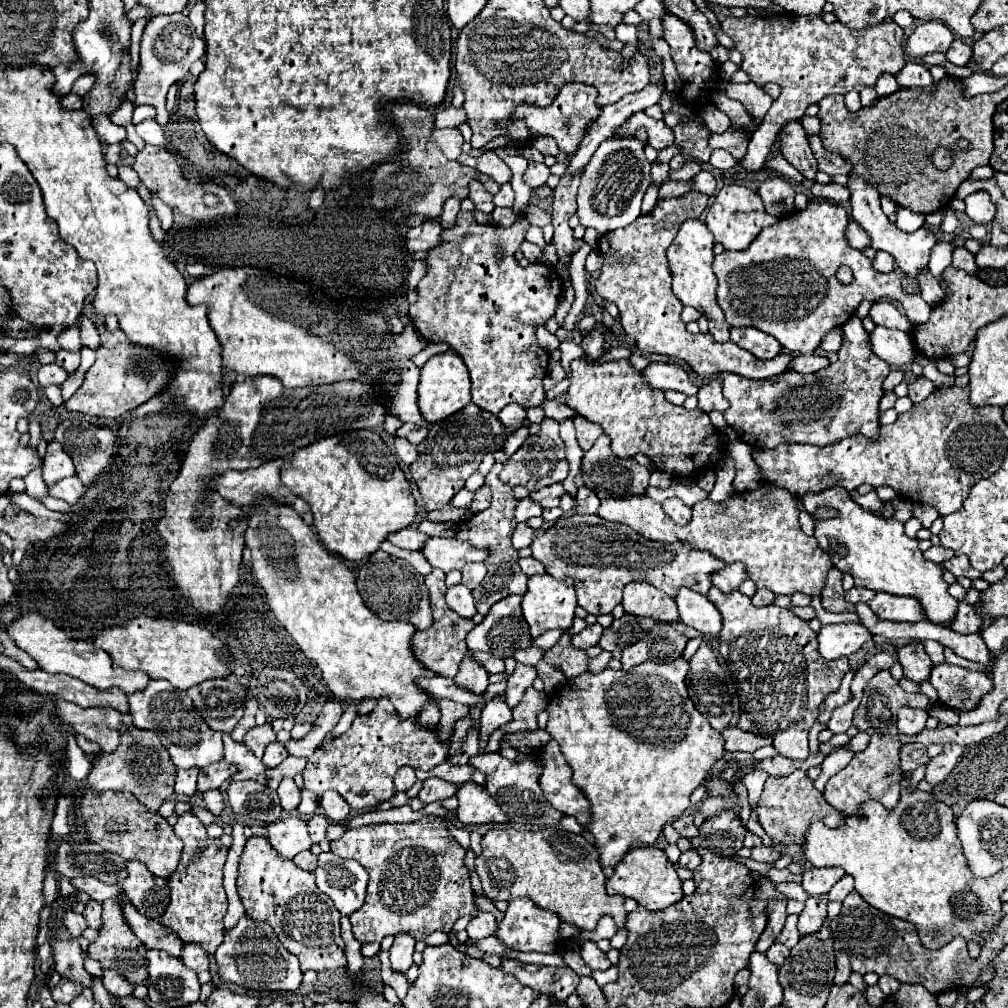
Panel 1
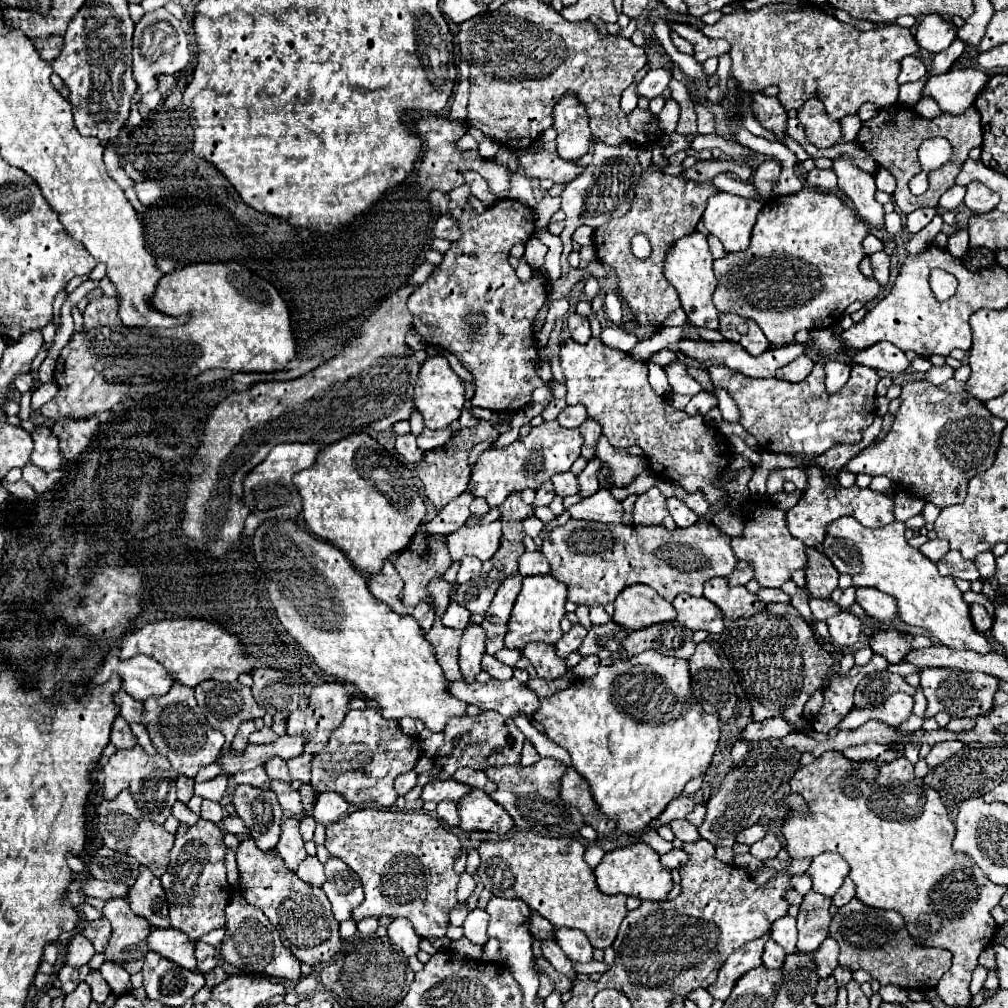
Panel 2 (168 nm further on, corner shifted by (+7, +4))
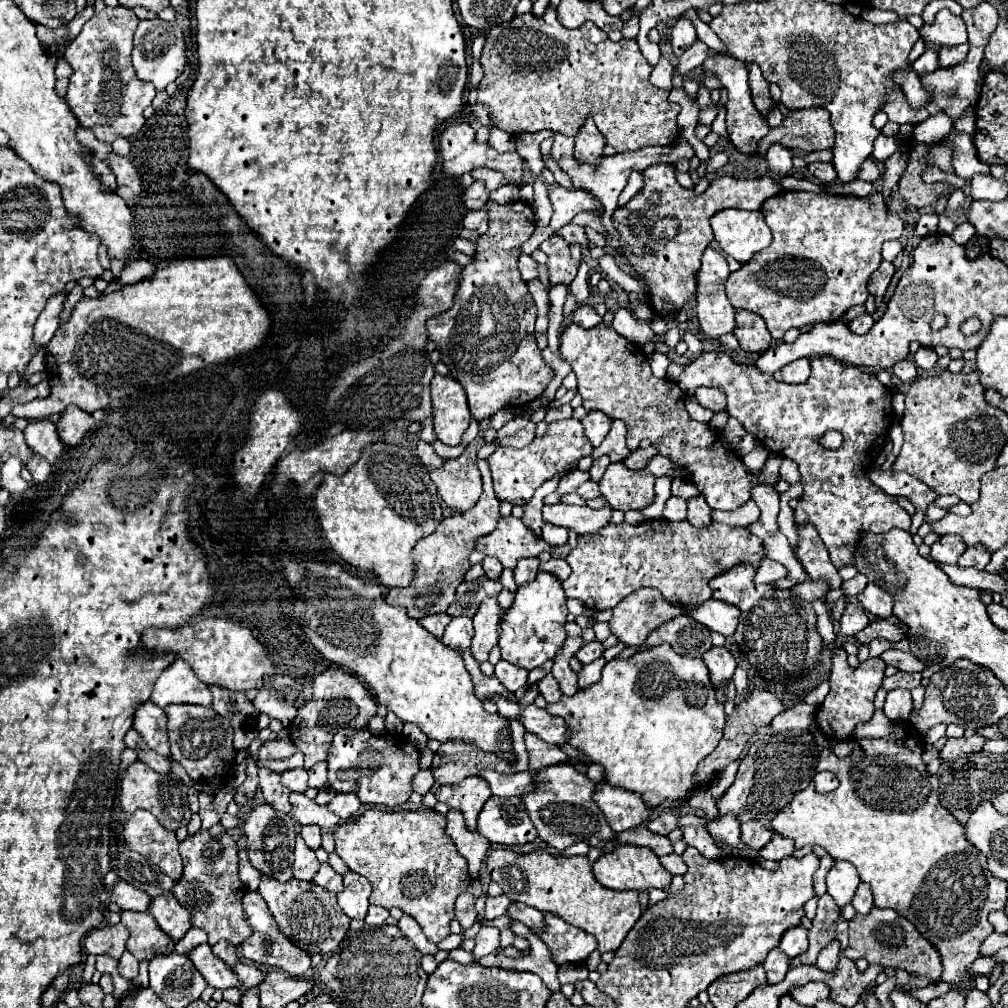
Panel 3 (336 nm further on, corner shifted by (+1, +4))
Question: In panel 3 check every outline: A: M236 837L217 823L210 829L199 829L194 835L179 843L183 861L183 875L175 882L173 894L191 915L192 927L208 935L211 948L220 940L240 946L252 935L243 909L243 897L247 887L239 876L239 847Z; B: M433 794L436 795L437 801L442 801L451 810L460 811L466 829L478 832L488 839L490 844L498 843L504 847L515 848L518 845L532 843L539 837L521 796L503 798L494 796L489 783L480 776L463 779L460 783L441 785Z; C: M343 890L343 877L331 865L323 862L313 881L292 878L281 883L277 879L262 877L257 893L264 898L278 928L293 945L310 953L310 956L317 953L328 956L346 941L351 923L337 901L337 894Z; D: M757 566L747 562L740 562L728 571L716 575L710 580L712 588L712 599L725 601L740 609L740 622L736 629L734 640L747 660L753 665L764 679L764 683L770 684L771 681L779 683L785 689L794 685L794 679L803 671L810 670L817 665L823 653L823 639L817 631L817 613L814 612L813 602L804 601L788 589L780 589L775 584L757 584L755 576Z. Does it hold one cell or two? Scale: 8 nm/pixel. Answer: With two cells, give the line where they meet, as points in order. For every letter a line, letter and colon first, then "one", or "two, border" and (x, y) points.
A: one
B: two, border (492, 795), (477, 814), (476, 831)
C: two, border (312, 881), (324, 888), (336, 894)
D: one

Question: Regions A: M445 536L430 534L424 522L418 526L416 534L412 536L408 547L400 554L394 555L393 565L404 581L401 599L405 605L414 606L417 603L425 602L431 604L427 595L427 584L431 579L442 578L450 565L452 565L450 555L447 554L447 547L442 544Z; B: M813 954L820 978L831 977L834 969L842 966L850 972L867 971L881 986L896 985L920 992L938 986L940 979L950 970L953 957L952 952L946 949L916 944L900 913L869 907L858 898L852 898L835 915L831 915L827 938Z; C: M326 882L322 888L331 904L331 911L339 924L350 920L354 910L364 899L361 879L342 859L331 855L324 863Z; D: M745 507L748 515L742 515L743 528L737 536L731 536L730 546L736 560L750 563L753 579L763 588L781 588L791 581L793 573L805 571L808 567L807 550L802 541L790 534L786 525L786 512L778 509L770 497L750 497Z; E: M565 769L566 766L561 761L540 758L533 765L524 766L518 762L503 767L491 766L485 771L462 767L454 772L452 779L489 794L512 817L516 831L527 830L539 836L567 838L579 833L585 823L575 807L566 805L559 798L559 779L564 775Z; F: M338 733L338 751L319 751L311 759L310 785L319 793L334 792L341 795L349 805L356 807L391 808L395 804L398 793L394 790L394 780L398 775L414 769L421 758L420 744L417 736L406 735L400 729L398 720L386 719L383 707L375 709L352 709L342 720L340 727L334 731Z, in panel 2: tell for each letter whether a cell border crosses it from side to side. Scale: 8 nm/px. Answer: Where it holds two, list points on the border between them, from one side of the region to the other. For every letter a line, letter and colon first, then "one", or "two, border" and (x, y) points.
A: one
B: two, border (827, 937), (830, 936), (838, 945), (837, 962), (839, 965)
C: one
D: one
E: two, border (484, 771), (485, 775), (494, 784), (494, 789), (489, 794)
F: one

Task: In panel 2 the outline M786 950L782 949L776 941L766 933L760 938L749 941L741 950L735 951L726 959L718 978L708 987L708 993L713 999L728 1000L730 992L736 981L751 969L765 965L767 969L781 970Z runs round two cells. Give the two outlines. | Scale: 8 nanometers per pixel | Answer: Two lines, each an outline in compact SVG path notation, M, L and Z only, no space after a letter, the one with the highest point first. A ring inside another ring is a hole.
M766 933L762 935L762 937L746 943L745 946L742 946L741 950L737 950L729 955L729 959L726 959L722 970L718 973L716 982L707 989L714 1000L728 1000L736 981L738 981L744 973L763 965L762 955L764 946L770 939L770 934Z
M770 939L764 946L762 964L765 965L767 969L781 970L785 955L786 950L782 949L782 947L780 947L776 941Z

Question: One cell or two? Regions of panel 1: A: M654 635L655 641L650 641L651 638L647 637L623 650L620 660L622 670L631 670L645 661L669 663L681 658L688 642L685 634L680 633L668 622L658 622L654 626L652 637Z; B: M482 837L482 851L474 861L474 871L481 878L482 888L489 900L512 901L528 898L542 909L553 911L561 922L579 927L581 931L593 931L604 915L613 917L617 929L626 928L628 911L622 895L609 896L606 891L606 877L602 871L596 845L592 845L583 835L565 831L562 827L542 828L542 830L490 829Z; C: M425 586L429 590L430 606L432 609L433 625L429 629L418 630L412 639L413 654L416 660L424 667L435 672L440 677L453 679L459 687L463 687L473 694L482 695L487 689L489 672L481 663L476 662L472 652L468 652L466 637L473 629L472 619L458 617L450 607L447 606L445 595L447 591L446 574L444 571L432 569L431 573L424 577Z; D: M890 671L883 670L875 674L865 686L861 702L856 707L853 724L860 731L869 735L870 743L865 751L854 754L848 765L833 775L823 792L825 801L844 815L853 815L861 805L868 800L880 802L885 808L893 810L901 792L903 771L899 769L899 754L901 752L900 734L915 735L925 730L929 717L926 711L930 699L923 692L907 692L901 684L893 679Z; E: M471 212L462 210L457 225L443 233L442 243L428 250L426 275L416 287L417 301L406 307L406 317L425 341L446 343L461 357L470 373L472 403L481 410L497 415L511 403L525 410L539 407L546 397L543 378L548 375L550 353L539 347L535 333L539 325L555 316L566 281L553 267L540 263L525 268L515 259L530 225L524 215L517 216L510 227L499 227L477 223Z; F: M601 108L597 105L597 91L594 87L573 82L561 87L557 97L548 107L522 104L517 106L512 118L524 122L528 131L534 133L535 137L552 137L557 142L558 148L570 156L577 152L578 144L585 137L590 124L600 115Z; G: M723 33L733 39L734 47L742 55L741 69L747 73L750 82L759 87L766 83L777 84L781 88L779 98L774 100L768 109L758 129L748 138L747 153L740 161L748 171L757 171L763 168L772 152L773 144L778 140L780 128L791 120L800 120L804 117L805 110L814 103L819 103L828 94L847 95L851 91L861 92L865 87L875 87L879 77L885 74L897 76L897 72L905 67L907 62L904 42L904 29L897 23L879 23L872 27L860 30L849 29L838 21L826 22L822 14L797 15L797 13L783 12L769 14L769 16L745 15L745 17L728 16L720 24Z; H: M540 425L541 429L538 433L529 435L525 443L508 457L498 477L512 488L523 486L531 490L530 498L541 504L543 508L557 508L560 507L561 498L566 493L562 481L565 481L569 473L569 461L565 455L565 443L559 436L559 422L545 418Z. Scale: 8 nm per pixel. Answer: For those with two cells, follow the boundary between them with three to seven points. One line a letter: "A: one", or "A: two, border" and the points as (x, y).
A: one
B: one
C: two, border (468, 652), (459, 663), (454, 678)
D: two, border (925, 708), (904, 705), (896, 715), (896, 728), (900, 733)
E: one
F: one
G: one
H: two, border (561, 482), (553, 482), (532, 492)

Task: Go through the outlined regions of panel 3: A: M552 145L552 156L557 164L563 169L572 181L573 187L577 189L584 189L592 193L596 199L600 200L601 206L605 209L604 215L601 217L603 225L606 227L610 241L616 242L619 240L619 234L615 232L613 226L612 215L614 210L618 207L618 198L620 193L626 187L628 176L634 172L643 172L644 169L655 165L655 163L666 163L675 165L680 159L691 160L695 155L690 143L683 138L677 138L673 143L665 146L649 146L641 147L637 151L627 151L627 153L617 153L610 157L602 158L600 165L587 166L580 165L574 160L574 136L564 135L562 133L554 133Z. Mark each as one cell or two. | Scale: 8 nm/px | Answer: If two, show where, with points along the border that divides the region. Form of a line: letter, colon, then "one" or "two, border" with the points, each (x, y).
A: one

